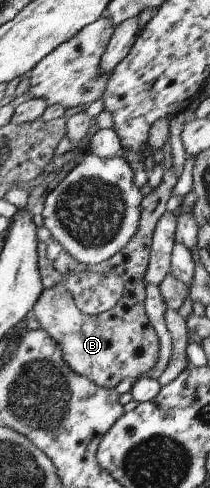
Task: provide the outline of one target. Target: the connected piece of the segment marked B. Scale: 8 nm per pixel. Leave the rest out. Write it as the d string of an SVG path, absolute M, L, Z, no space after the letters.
M170 168L164 173L161 183L149 193L145 199L142 200L142 219L141 225L138 228L136 235L122 249L121 252L115 253L110 260L102 261L101 264L88 266L77 261L57 240L51 239L44 245L44 249L47 253L47 258L51 261L51 265L55 268L57 273L61 275L83 273L84 270L90 270L95 273L113 272L119 275L123 279L124 292L121 299L106 312L99 315L88 315L83 313L76 305L74 297L71 295L71 291L65 287L53 287L46 288L42 293L41 299L35 304L31 314L41 323L41 327L47 333L54 338L58 343L59 349L62 350L67 365L71 367L71 371L77 373L77 375L85 375L95 381L95 385L101 385L103 387L115 388L117 383L121 379L137 378L140 375L146 375L151 369L155 369L157 361L159 361L160 341L147 317L145 309L146 291L143 281L143 275L147 271L149 263L149 254L151 251L152 237L154 227L165 211L165 204L172 196L173 187L177 183L178 176L173 173L173 168Z

